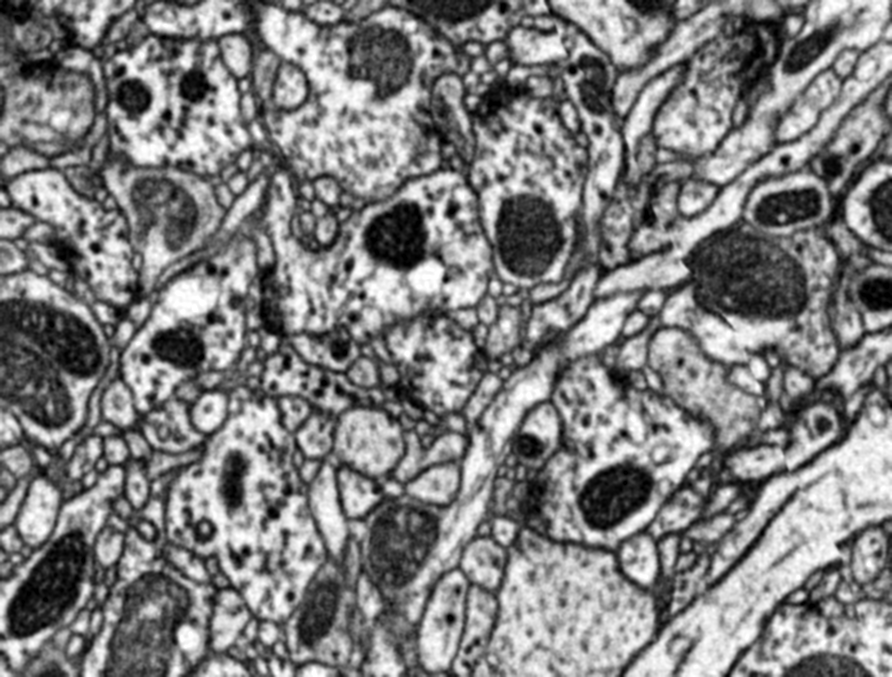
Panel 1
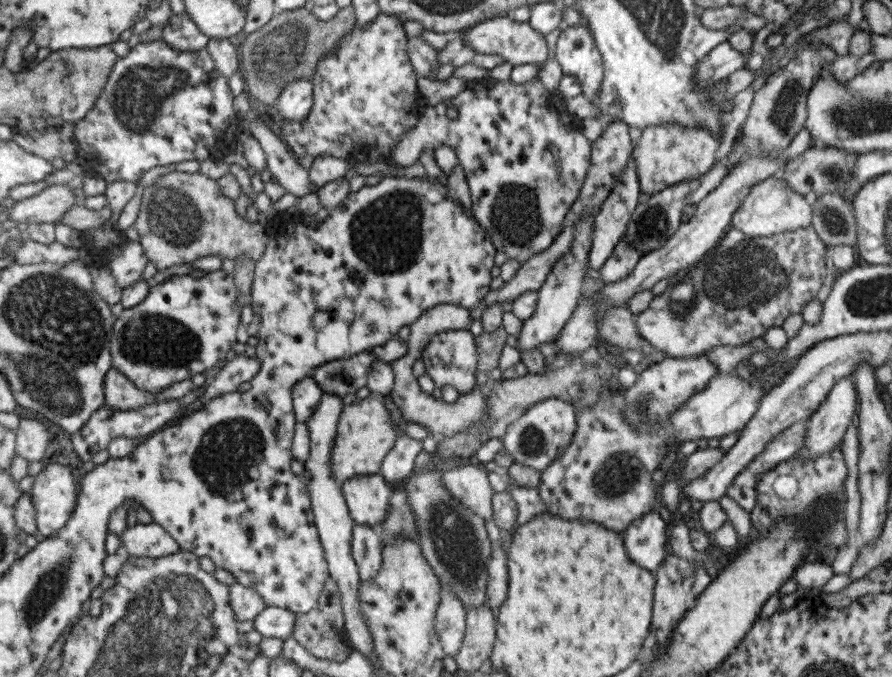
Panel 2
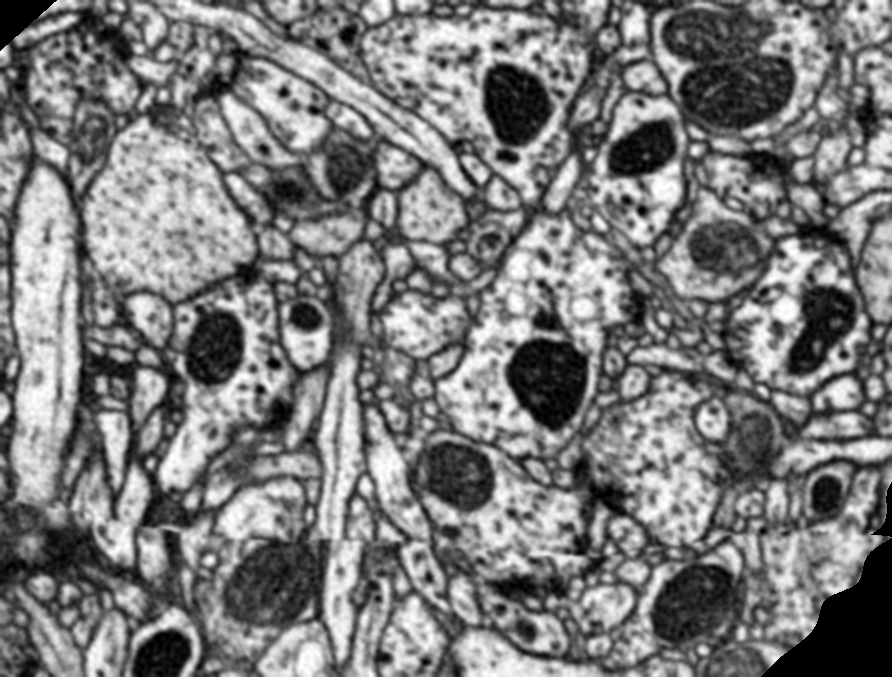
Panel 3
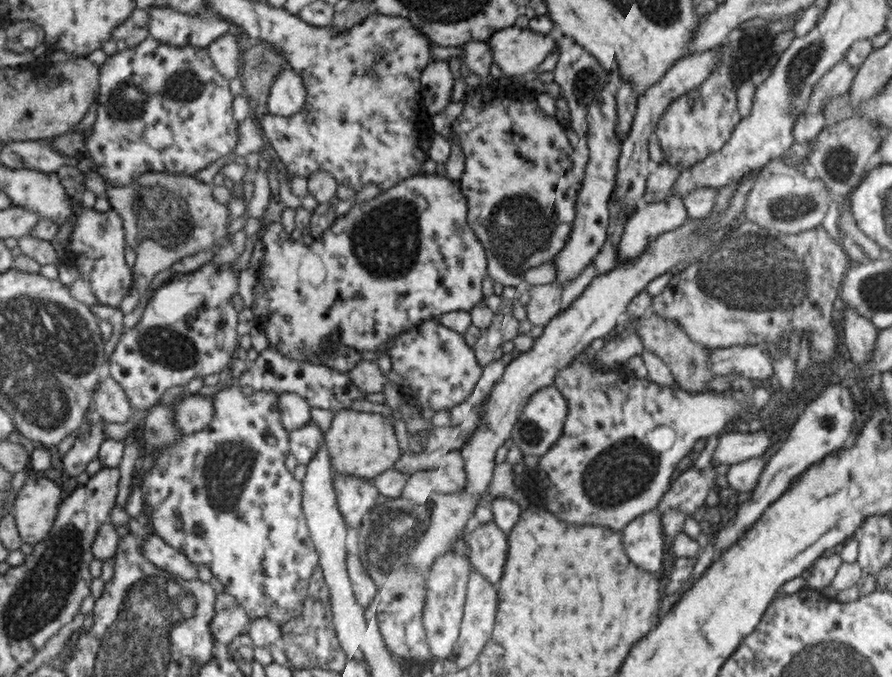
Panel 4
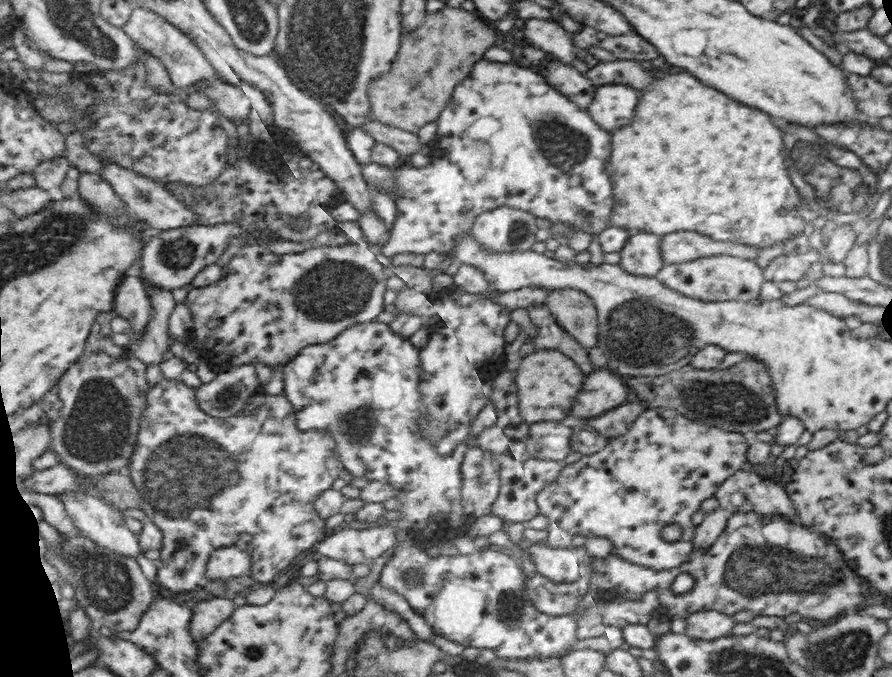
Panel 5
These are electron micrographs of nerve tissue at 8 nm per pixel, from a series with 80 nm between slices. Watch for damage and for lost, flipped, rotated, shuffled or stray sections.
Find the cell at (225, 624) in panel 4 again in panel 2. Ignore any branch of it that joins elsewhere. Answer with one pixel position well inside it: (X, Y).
(247, 605)

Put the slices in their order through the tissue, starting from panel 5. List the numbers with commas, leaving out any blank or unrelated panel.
5, 1, 4, 3, 2

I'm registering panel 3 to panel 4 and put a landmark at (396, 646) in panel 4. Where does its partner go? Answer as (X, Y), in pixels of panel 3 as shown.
(265, 67)

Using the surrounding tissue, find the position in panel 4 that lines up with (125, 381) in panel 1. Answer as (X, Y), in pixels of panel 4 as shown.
(117, 382)

